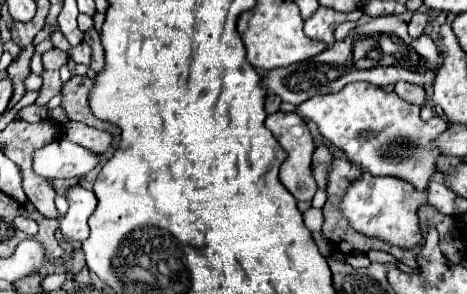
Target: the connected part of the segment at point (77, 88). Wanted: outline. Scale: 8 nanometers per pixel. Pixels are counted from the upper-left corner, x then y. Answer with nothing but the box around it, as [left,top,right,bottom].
[61,75,121,137]

